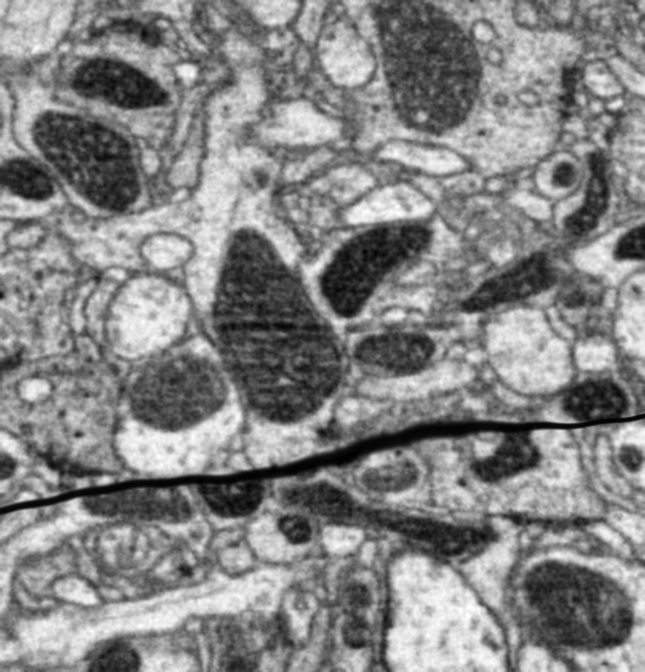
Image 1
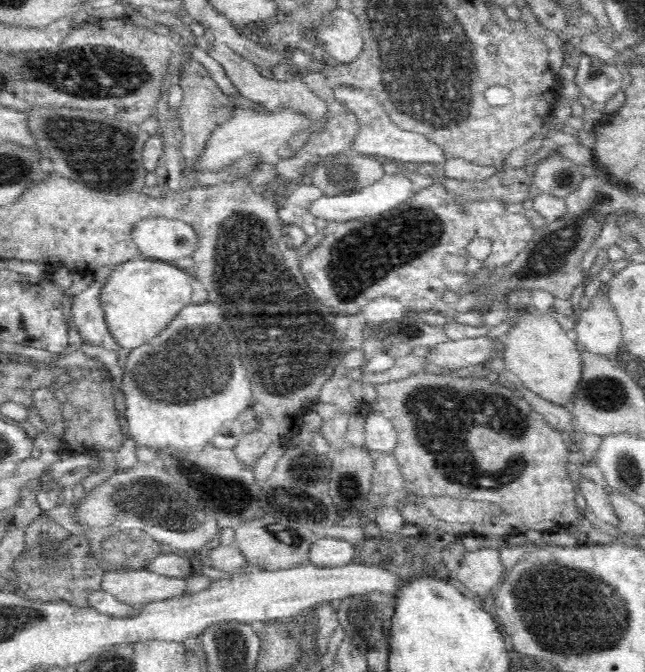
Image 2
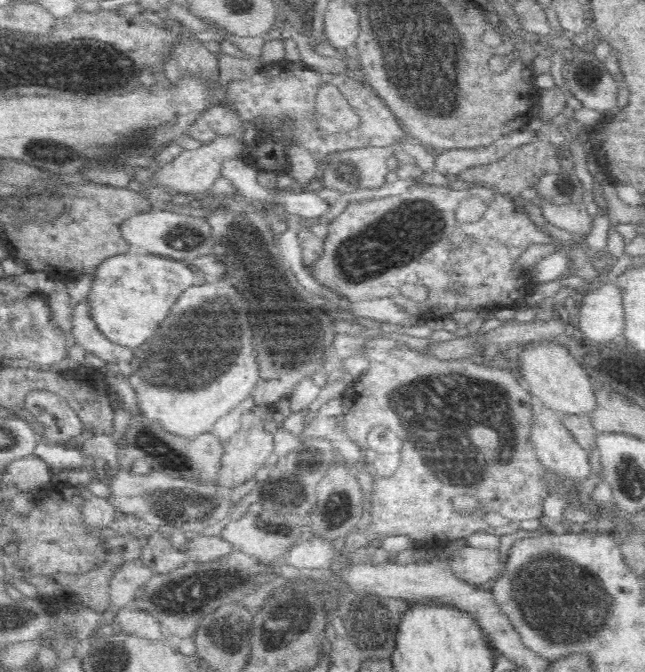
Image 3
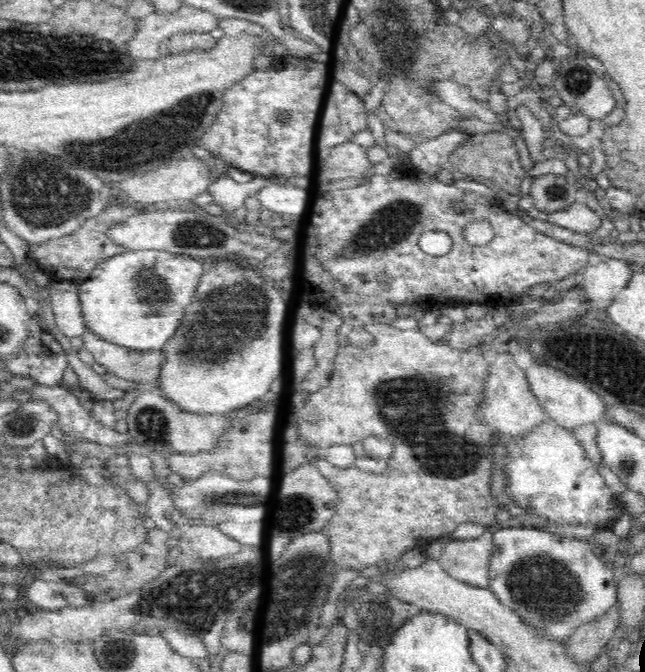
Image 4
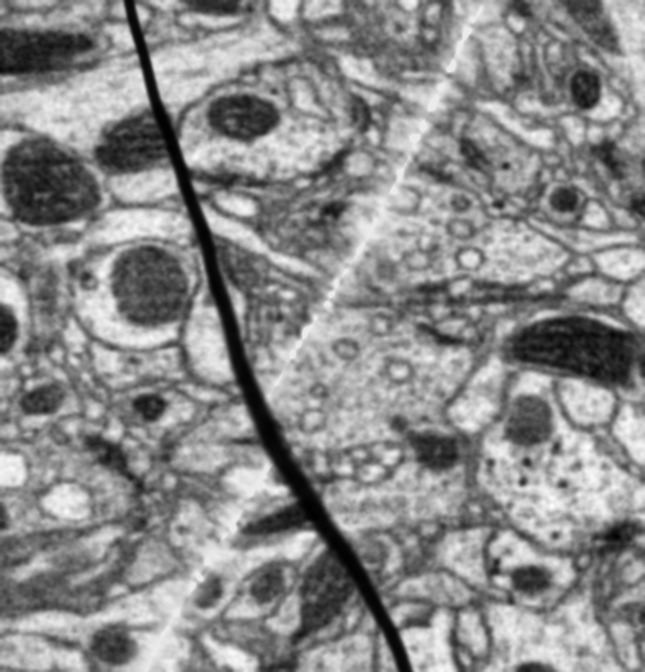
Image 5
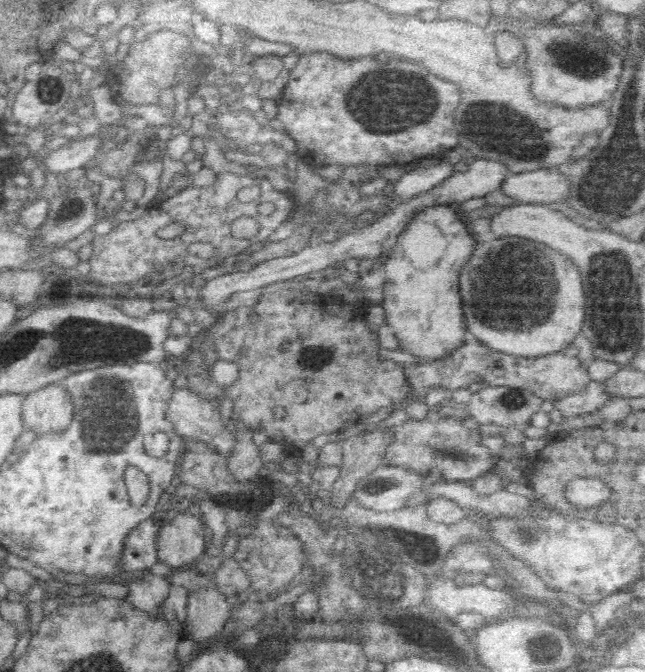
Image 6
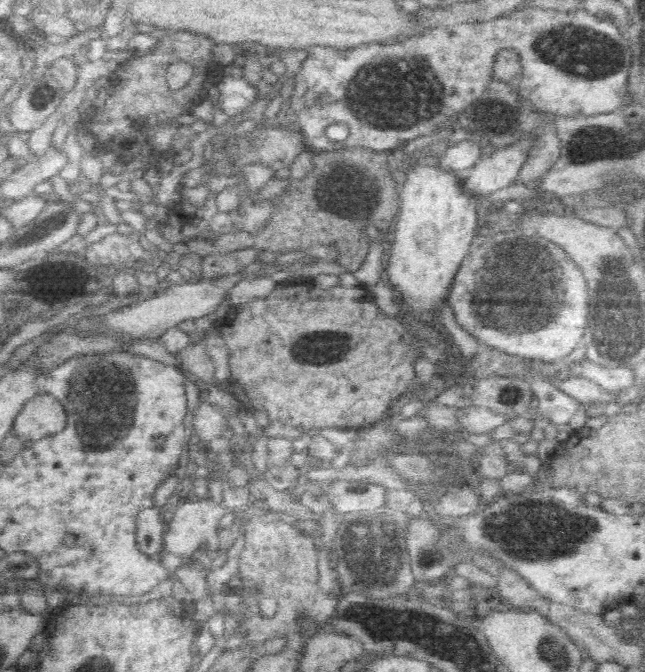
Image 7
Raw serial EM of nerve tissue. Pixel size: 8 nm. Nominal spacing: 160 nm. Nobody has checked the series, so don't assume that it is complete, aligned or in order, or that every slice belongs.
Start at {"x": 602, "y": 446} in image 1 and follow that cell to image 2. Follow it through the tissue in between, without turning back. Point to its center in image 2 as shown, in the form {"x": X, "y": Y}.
{"x": 633, "y": 517}

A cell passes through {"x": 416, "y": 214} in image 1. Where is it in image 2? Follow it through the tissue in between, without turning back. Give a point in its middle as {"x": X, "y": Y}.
{"x": 393, "y": 189}

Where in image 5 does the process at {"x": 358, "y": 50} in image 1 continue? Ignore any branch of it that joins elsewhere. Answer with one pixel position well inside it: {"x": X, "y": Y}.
{"x": 323, "y": 2}

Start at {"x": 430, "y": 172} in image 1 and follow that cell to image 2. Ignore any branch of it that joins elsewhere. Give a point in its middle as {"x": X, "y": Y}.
{"x": 379, "y": 137}

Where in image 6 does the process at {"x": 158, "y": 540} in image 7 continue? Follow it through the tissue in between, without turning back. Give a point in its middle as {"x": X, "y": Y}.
{"x": 140, "y": 551}

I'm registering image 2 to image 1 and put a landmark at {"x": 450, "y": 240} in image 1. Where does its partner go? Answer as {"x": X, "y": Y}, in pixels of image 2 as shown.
{"x": 449, "y": 235}

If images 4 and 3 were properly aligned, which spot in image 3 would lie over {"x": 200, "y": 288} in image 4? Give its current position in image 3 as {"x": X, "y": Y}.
{"x": 184, "y": 286}

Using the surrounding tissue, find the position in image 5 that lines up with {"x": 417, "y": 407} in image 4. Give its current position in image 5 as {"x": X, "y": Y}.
{"x": 415, "y": 411}

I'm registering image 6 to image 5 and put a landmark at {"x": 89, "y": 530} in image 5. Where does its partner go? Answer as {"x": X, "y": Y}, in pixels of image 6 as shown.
{"x": 565, "y": 531}

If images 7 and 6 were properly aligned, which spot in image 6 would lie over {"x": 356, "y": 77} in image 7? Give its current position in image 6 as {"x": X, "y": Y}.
{"x": 356, "y": 77}

